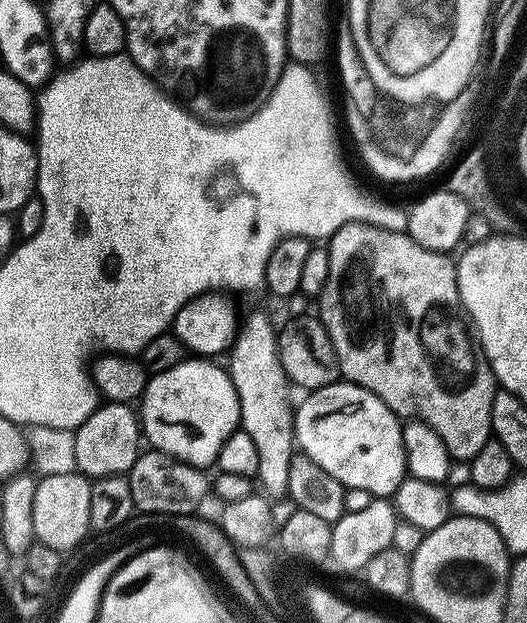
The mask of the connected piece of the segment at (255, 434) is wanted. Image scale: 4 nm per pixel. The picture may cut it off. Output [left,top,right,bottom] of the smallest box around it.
[230,312,294,493]

